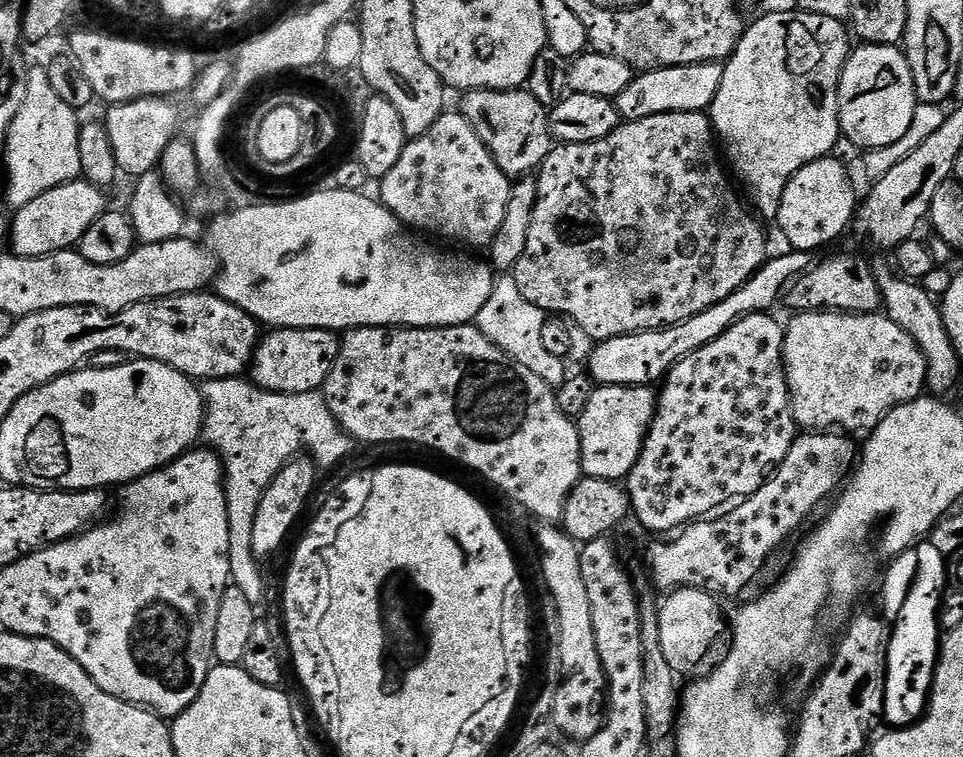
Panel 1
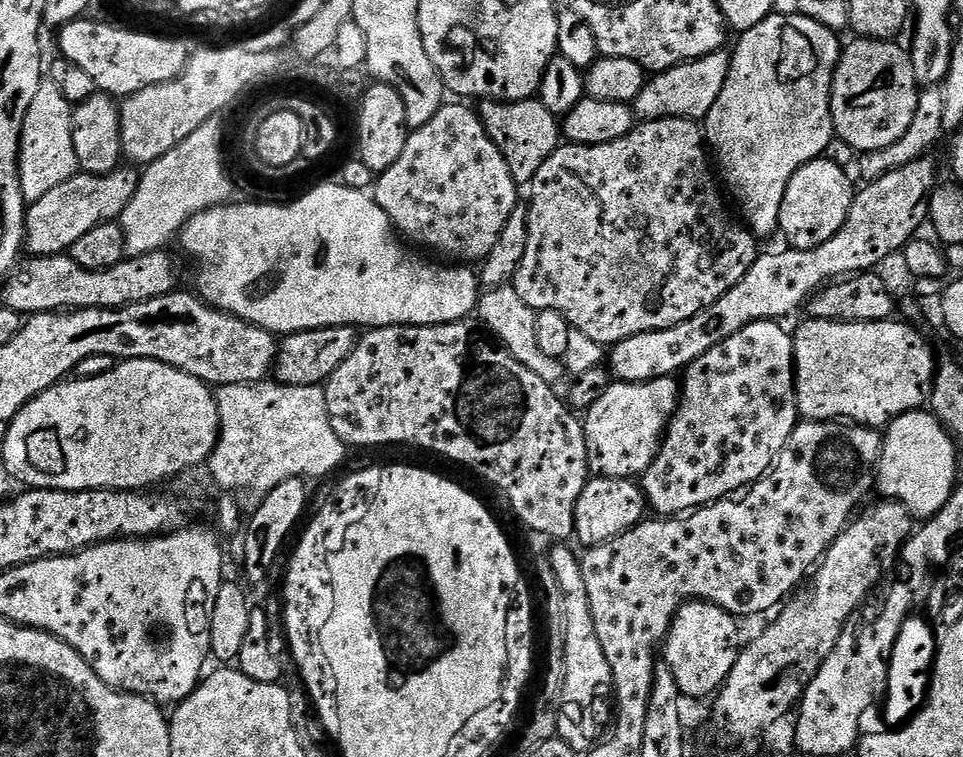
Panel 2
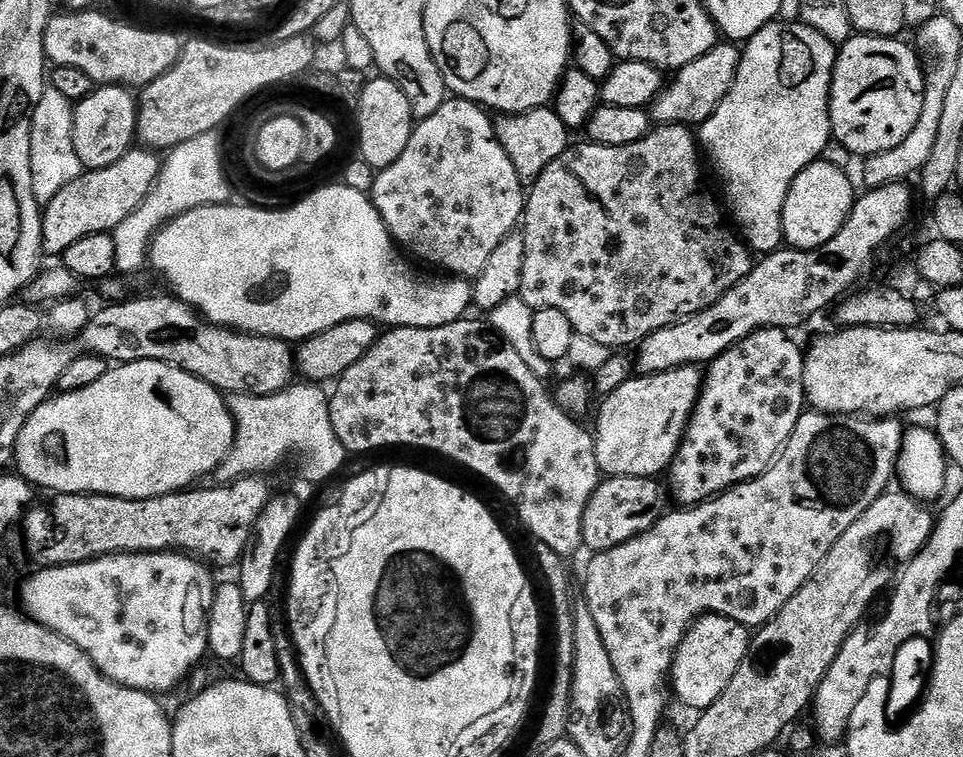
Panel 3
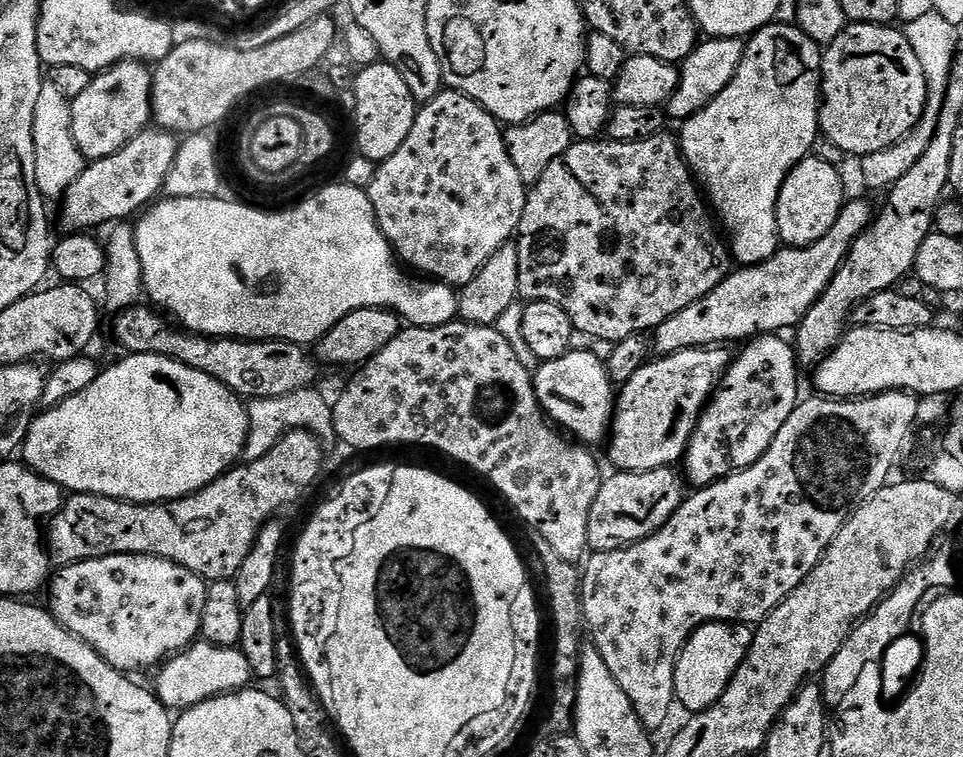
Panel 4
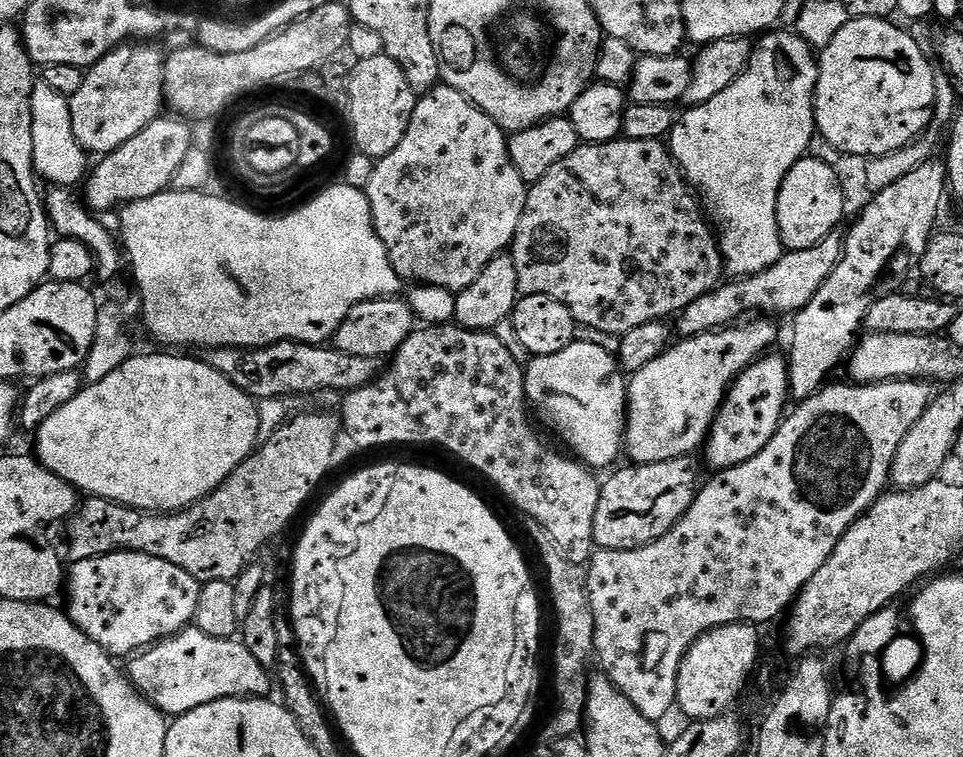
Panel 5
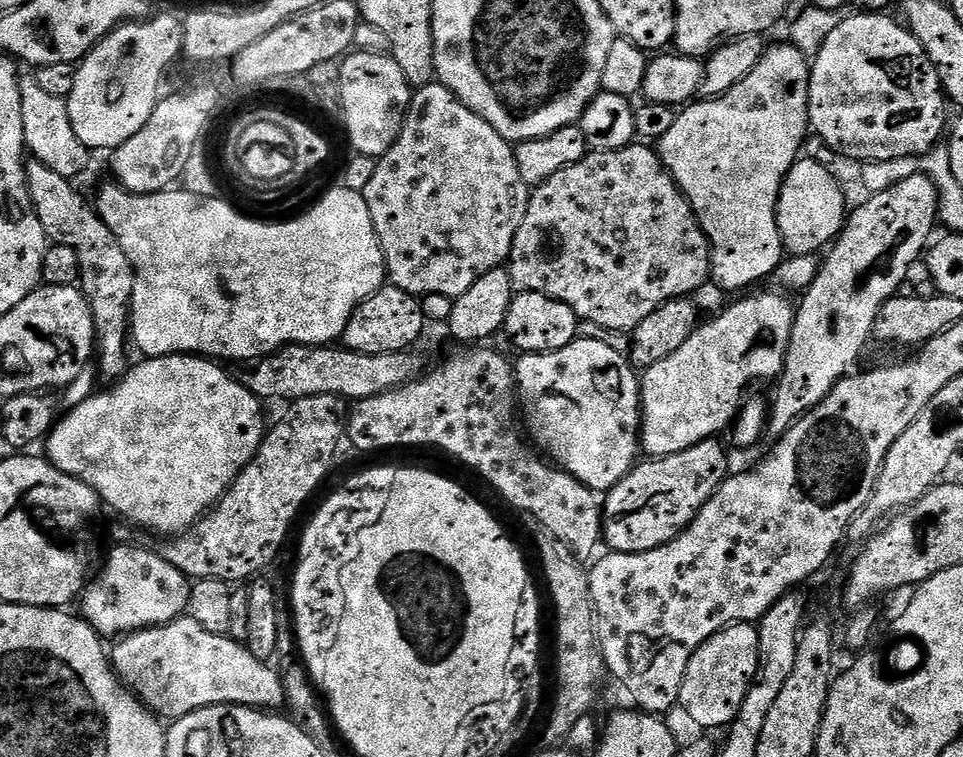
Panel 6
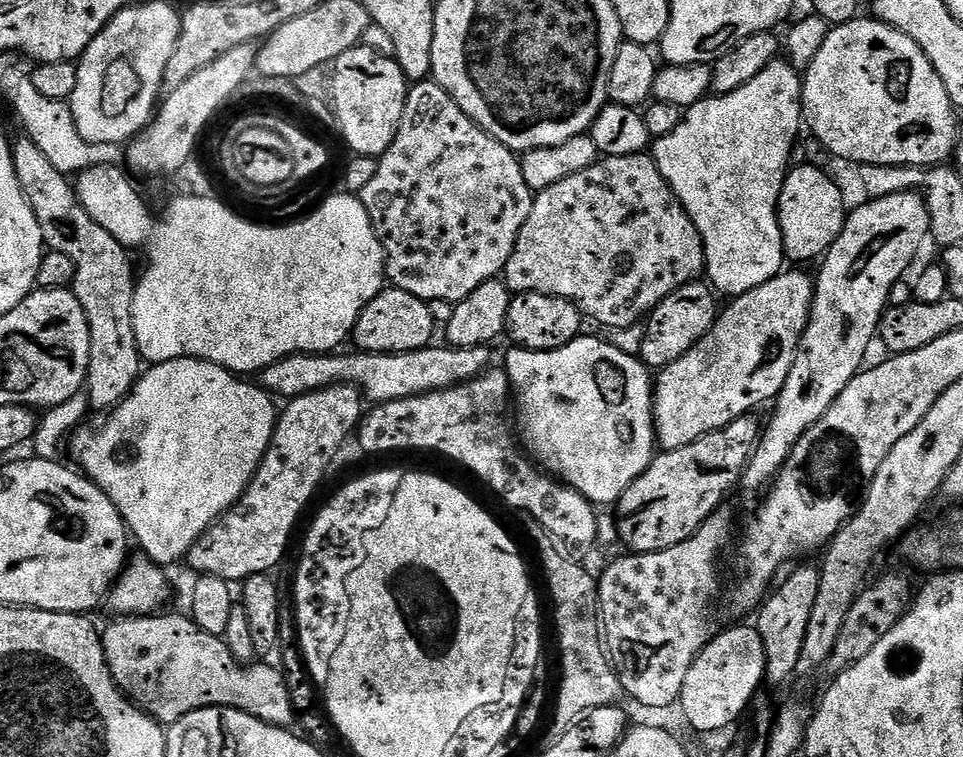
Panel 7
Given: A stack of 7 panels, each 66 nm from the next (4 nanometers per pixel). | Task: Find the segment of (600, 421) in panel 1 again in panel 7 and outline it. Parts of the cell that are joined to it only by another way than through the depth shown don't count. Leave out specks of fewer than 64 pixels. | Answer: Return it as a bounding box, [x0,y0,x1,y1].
[652,271,816,451]

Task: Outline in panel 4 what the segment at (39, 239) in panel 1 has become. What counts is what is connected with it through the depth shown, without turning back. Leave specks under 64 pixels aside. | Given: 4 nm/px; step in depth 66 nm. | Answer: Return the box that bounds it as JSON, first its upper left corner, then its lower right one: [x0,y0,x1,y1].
[62,131,178,234]

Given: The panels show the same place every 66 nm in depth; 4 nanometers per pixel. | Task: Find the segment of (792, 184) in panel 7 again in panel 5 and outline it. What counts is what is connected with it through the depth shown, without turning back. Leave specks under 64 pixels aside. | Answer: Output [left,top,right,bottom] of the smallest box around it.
[778,158,844,252]

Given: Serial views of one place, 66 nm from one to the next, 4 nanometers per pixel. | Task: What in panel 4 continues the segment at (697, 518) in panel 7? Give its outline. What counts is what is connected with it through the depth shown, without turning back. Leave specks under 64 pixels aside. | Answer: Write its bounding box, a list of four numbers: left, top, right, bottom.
[586,467,686,552]

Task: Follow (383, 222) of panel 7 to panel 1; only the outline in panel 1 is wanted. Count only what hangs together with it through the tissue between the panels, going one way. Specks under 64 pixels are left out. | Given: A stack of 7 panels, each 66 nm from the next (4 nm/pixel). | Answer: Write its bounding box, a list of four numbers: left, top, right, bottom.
[379,110,513,249]

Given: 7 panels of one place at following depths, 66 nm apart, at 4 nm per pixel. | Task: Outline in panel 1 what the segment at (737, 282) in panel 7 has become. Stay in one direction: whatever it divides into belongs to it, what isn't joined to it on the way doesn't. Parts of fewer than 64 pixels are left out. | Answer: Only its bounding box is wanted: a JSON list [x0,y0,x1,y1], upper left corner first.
[710,11,850,221]

